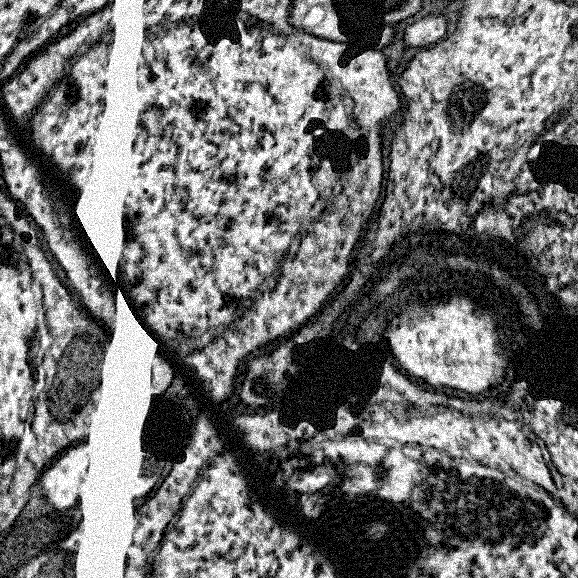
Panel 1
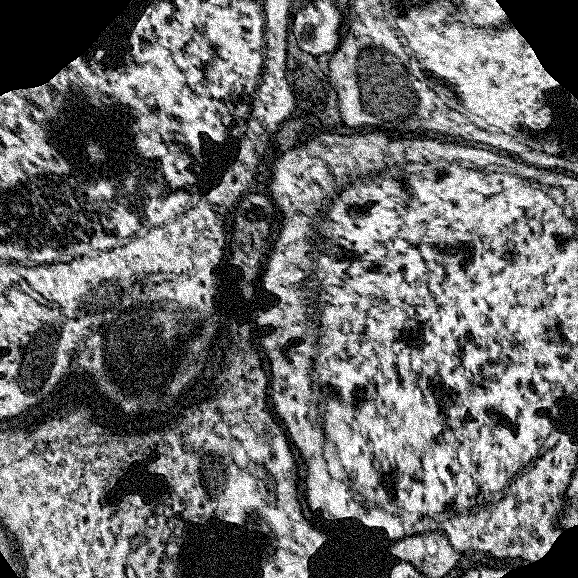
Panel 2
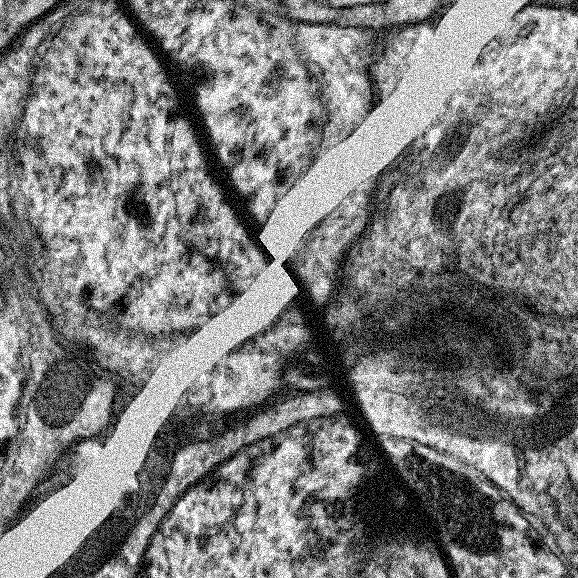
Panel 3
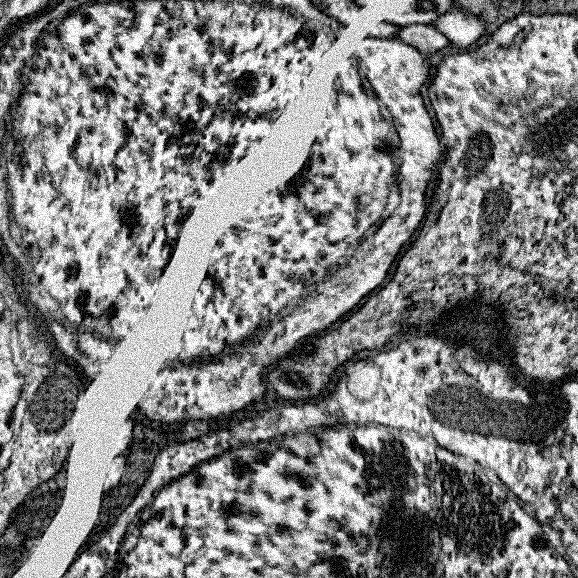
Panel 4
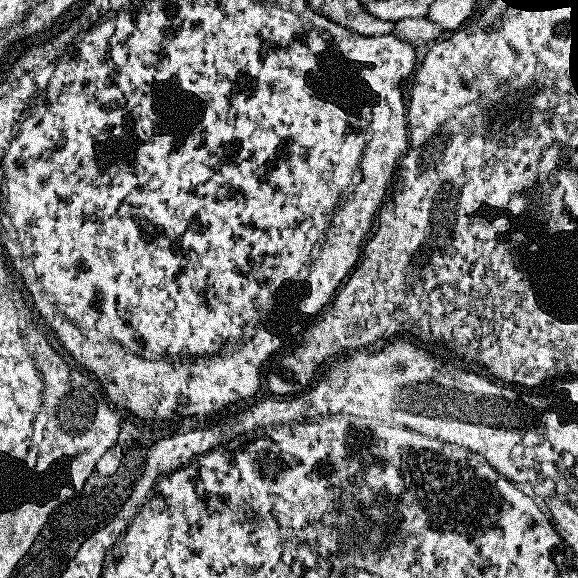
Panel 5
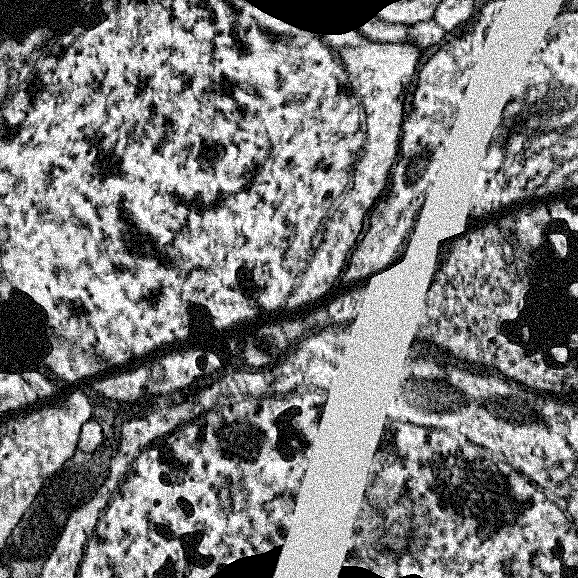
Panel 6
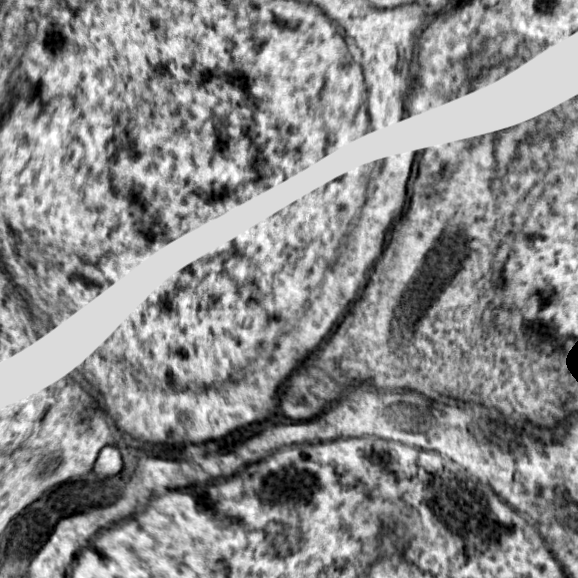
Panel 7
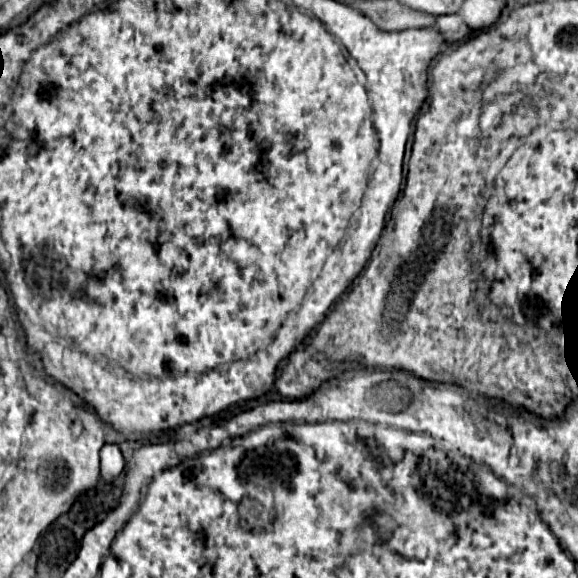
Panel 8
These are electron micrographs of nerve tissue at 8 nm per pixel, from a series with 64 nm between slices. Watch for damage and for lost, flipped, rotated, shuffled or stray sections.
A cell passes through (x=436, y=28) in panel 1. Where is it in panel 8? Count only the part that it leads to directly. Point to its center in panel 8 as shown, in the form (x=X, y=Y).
(x=483, y=10)

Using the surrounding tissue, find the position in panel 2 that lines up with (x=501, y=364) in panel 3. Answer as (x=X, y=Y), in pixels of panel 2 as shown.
(x=109, y=359)

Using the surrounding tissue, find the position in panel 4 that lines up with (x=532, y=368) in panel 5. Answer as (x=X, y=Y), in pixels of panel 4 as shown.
(x=549, y=370)

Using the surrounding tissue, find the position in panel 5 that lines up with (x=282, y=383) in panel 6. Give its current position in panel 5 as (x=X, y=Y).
(x=313, y=411)

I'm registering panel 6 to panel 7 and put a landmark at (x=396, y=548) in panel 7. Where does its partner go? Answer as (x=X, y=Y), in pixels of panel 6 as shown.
(x=400, y=539)

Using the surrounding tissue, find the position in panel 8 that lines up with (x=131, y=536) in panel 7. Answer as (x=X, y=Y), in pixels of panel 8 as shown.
(x=138, y=530)

